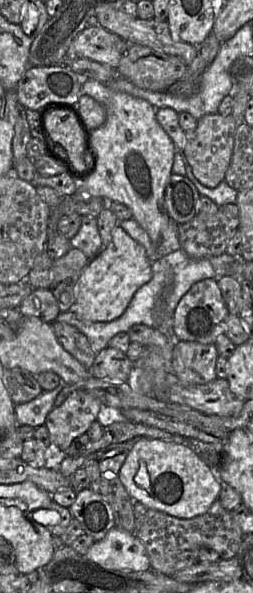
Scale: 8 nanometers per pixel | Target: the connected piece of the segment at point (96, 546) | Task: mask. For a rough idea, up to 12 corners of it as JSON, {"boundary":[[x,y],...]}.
{"boundary":[[111,529],[85,557],[109,570],[151,569],[133,534]]}

